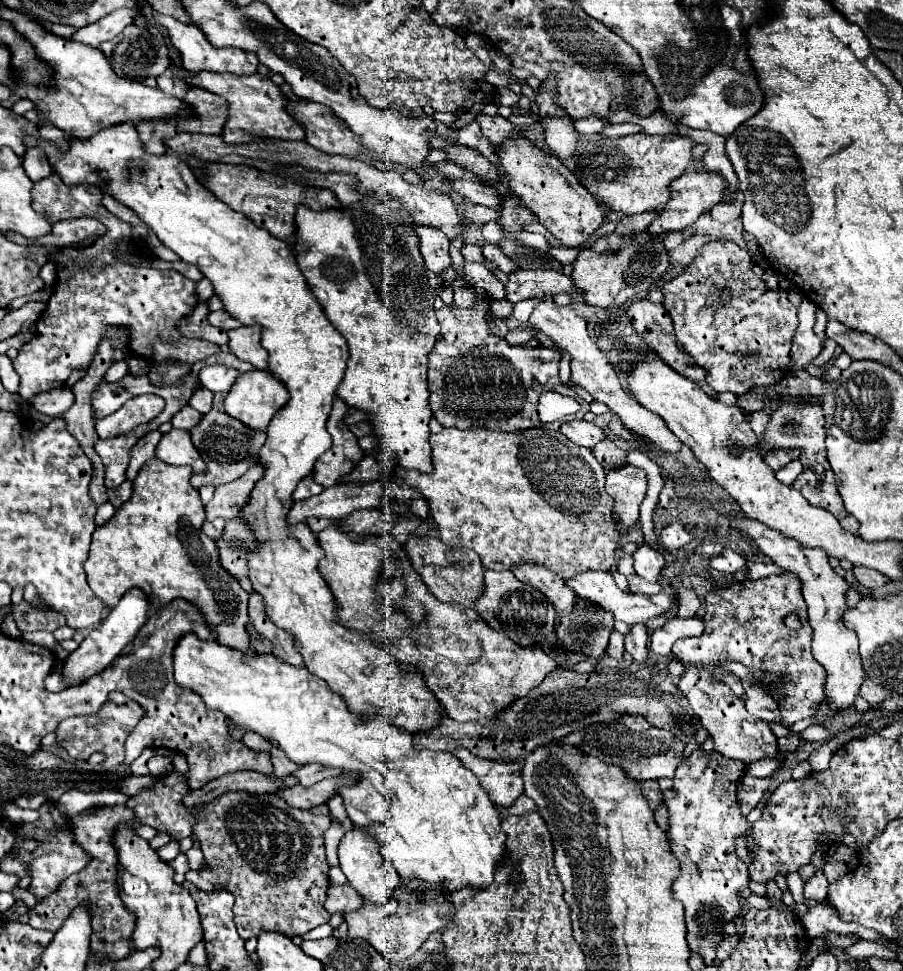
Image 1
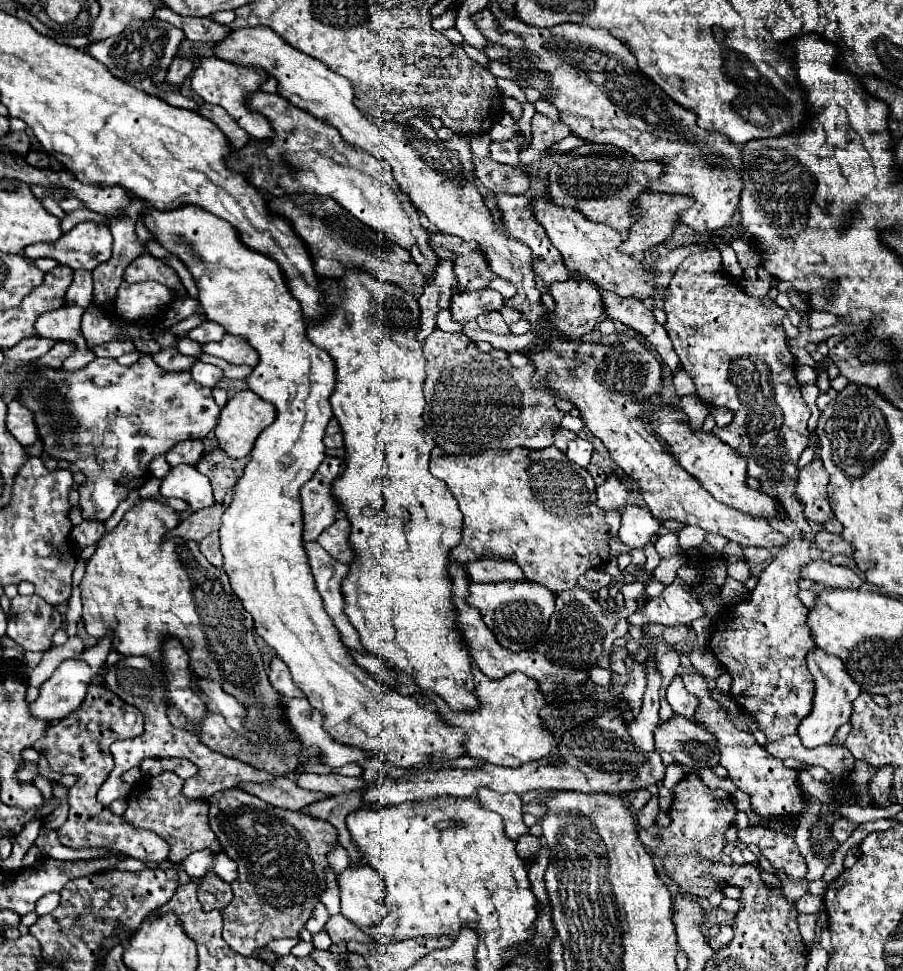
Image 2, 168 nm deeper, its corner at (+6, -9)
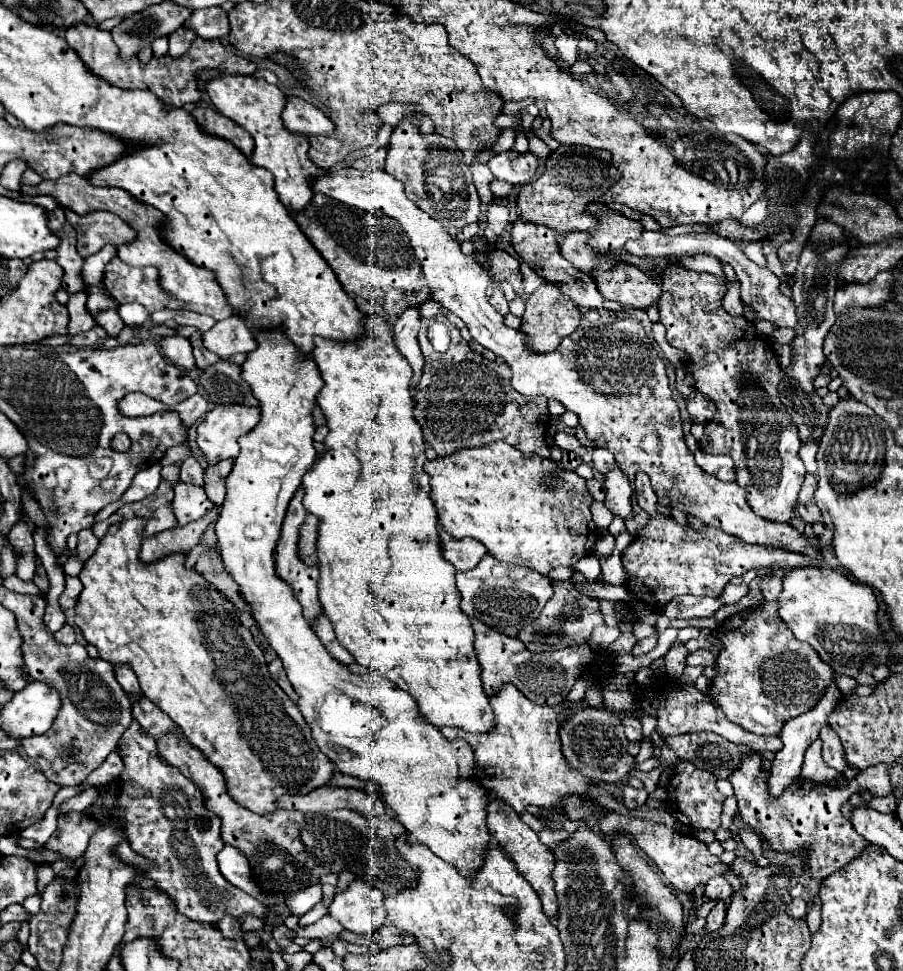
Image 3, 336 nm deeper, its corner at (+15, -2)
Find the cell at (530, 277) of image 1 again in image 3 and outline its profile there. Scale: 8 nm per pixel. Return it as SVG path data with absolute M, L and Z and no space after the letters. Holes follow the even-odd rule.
M433 298L429 302L423 302L421 304L421 316L423 318L437 318L441 314L441 304L435 302Z

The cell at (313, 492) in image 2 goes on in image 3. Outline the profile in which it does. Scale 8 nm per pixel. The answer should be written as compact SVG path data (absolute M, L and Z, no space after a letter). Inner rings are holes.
M303 486L297 488L289 508L287 508L287 516L285 516L285 522L283 522L283 530L281 530L281 540L277 542L277 574L287 580L293 590L295 590L295 596L297 600L303 604L303 614L305 618L311 622L319 612L321 612L321 604L319 604L319 598L317 598L317 584L319 584L319 568L317 566L309 566L301 560L301 556L297 556L297 540L299 540L299 526L305 522L305 516L309 514L303 506Z

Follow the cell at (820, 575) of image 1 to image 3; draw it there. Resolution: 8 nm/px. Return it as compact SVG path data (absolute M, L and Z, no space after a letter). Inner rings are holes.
M833 680L827 688L825 688L825 694L823 698L817 702L817 706L793 720L789 720L781 732L781 740L783 740L783 748L775 754L775 760L771 764L771 778L769 778L769 792L771 796L779 796L783 792L783 788L787 788L799 774L801 774L801 764L803 764L803 756L805 756L805 750L809 748L809 744L813 740L817 740L819 732L823 726L827 726L827 718L831 716L831 712L835 712L837 704L841 700L841 692L839 692L839 686L837 686L837 680Z

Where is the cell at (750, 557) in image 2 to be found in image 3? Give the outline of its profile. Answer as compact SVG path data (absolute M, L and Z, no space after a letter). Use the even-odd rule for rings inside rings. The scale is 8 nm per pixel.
M641 472L635 476L635 500L645 512L651 514L651 522L637 532L637 540L623 552L623 566L625 566L627 574L629 574L627 586L629 586L631 594L635 598L647 602L649 606L653 602L657 602L659 604L657 608L661 608L663 604L667 604L669 600L673 600L675 596L681 596L681 594L717 598L731 578L743 576L747 570L753 570L753 568L769 566L771 570L793 570L793 568L799 568L799 566L805 566L805 564L817 564L819 566L819 562L813 560L811 556L801 556L799 552L785 552L785 550L773 548L773 546L747 544L743 540L737 540L735 536L729 536L729 534L721 532L719 528L707 528L705 532L697 532L697 530L693 530L689 526L679 526L673 518L665 518L665 516L661 516L657 512L655 492L653 492L653 488L649 484L649 476L645 476Z

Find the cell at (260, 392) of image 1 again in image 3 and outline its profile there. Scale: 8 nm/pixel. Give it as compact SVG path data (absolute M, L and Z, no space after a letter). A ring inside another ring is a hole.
M221 404L197 426L197 446L209 464L237 456L237 438L257 426L261 410L245 404Z

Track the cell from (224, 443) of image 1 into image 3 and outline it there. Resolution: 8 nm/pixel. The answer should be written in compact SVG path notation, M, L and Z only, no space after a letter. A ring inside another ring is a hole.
M233 458L221 460L217 464L209 464L205 468L205 492L213 504L223 504L225 500L225 478L233 468Z

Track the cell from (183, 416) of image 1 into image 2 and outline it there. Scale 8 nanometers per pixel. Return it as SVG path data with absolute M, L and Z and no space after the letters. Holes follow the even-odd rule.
M186 441L186 443L180 443L178 447L174 447L174 451L168 451L166 461L170 467L180 465L180 463L196 465L196 463L200 463L202 455L204 455L204 443L202 441Z

